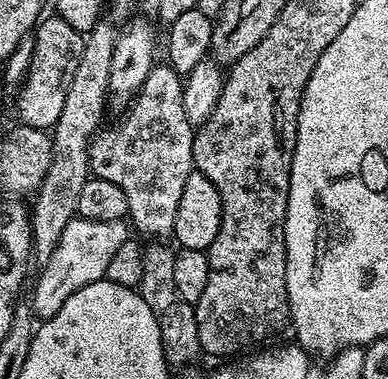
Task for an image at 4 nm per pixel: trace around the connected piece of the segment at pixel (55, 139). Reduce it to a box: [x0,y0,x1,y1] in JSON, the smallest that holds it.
[29,18,116,265]

